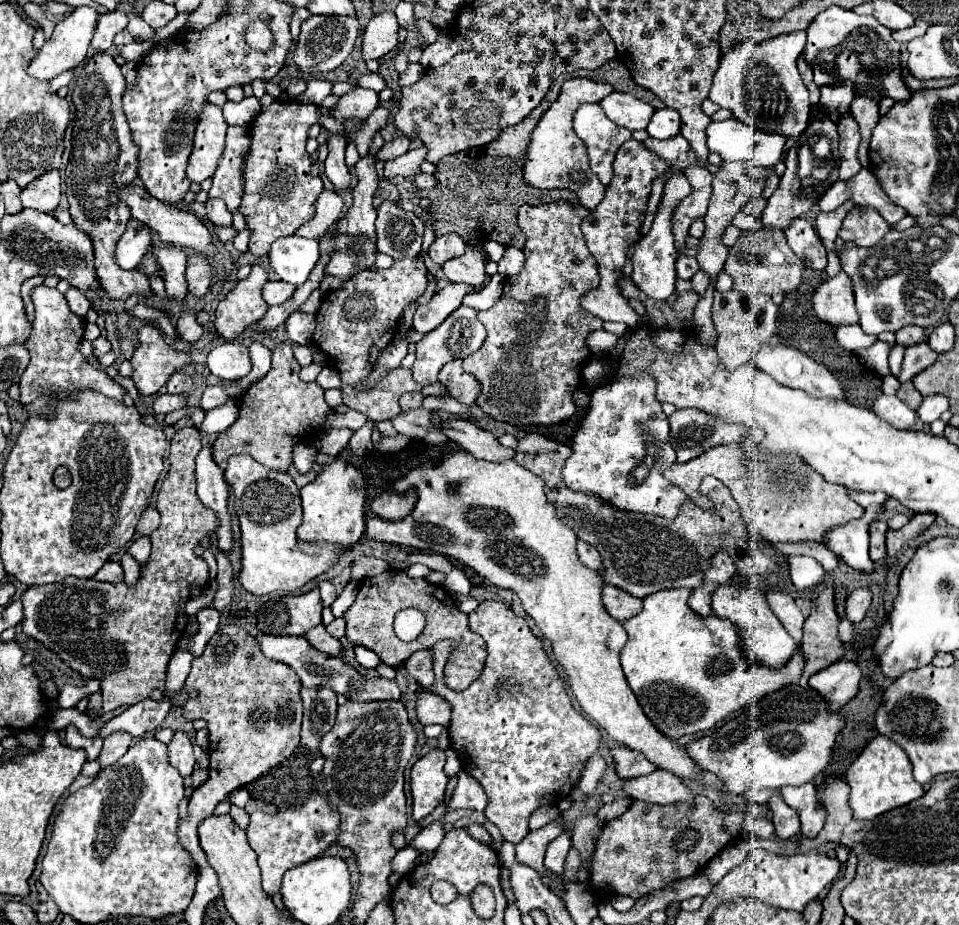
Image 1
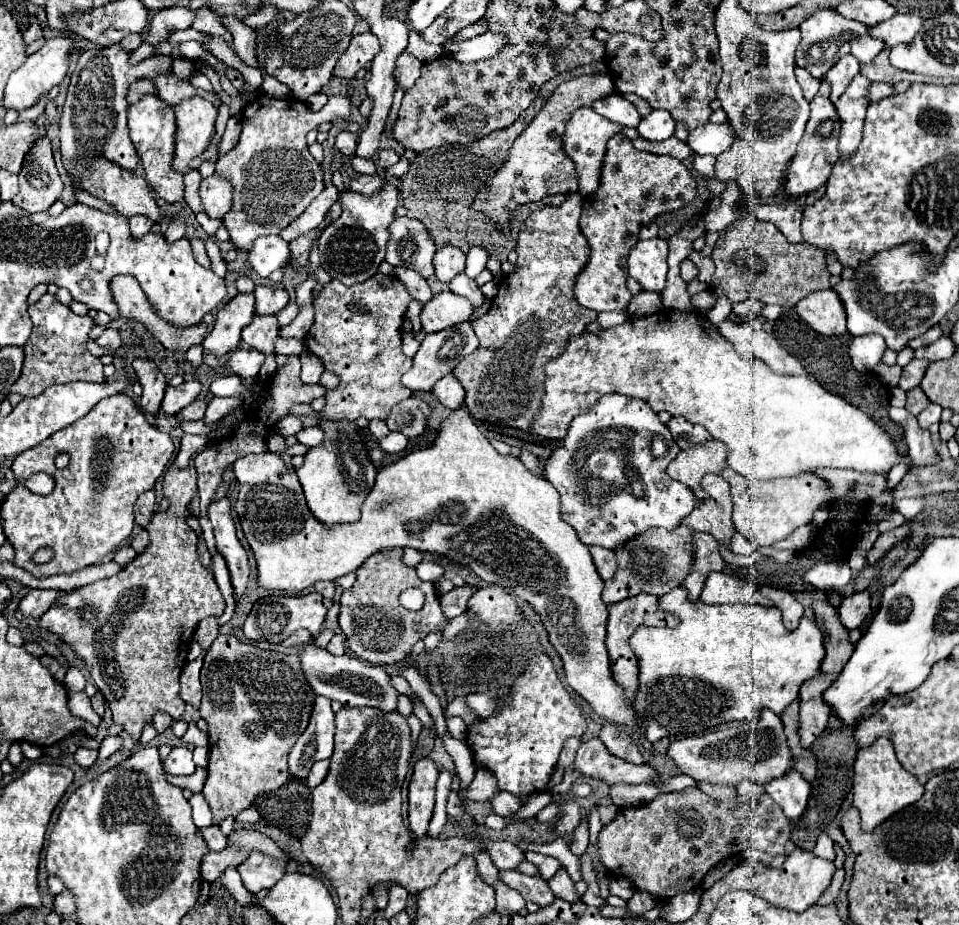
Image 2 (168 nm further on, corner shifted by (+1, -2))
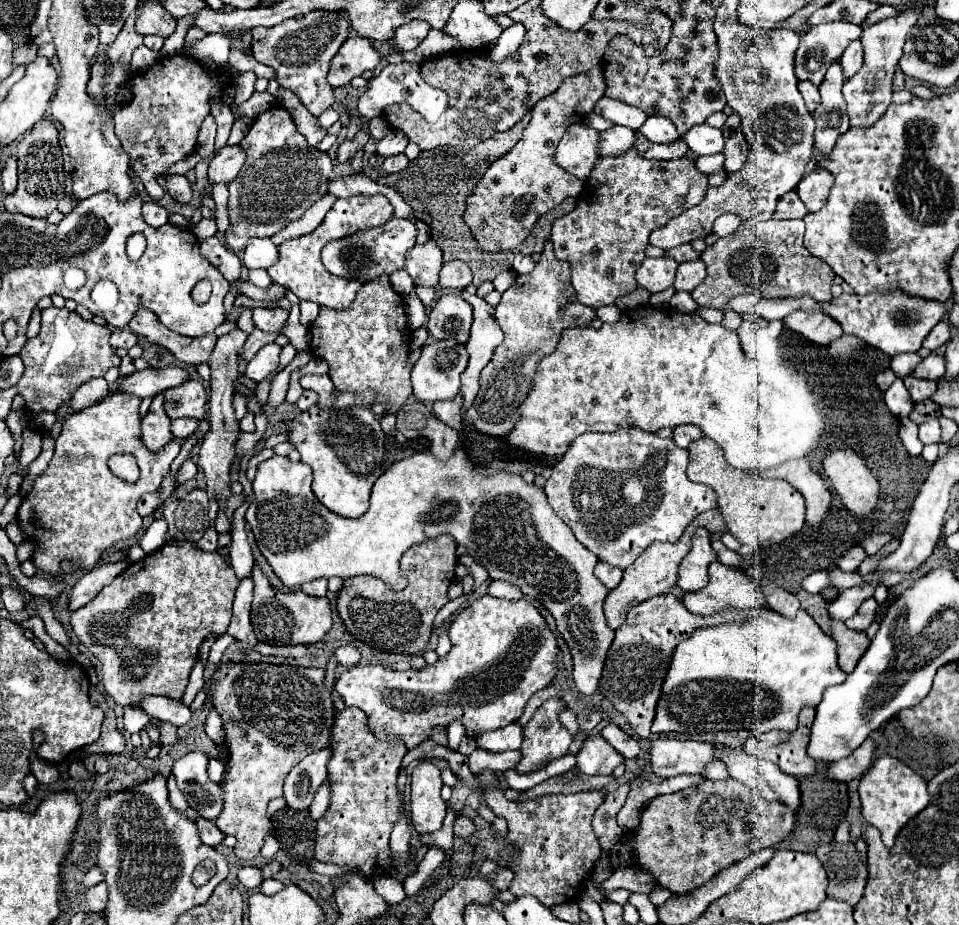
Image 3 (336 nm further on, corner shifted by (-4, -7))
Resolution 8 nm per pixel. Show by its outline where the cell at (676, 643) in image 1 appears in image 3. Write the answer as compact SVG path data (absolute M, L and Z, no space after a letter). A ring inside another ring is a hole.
M762 608L760 616L750 624L722 624L714 628L700 628L688 640L680 642L656 708L652 732L718 732L718 730L796 730L798 714L804 706L816 708L822 700L822 692L828 686L842 684L846 674L836 662L836 642L822 632L822 628L804 610L798 610L796 618L784 618L778 612Z

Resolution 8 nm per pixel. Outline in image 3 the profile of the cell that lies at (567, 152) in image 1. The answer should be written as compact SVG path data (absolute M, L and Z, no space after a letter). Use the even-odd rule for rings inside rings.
M594 66L580 76L568 78L554 94L540 100L532 108L532 118L524 128L522 138L510 152L490 164L466 200L464 220L482 250L514 250L528 236L542 214L556 208L568 196L580 196L584 182L558 168L558 164L552 160L552 154L566 128L572 122L578 122L580 114L590 114L594 110L598 98L604 96L604 88L606 84L602 80L602 68Z

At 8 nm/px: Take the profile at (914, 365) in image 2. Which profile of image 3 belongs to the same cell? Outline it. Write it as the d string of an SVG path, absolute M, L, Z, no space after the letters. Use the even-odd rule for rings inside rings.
M914 376L904 378L904 386L908 388L908 392L910 392L914 402L922 402L922 400L932 398L936 388L938 388L936 382L932 382L932 380L920 380L920 378L914 378Z

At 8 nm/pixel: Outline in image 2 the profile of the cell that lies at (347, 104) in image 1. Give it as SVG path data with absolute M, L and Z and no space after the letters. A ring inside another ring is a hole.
M259 93L255 101L245 107L239 143L229 153L221 155L215 165L215 173L233 185L233 207L223 221L237 249L249 251L253 239L261 235L279 235L315 197L319 197L325 189L323 169L311 157L305 137L321 123L349 119L351 109L351 99L343 95L331 95L321 111L311 111L307 103L299 99L275 99L265 93Z

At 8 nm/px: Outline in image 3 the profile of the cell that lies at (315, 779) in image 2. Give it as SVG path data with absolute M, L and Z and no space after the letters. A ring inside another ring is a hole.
M324 782L324 784L320 786L320 790L318 790L318 794L316 794L312 806L310 806L310 816L312 816L314 820L320 820L320 814L326 812L326 808L328 808L328 798L330 798L330 796L328 796L328 784Z

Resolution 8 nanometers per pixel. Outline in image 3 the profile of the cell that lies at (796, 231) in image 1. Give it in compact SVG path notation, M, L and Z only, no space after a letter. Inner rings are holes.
M788 192L778 200L778 208L774 212L774 220L784 220L784 218L804 218L808 214L804 202L798 198L796 192Z

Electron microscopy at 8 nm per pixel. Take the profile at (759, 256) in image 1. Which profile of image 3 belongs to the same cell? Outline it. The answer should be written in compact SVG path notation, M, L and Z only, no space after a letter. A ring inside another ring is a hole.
M742 220L738 230L732 236L720 238L716 244L708 246L700 258L708 268L706 280L692 292L692 298L696 300L698 306L708 306L708 308L722 308L732 296L740 294L760 294L766 298L786 298L786 296L800 296L800 294L810 294L818 302L826 302L832 298L830 286L834 284L834 272L832 268L822 262L820 258L814 258L802 244L804 236L804 220Z

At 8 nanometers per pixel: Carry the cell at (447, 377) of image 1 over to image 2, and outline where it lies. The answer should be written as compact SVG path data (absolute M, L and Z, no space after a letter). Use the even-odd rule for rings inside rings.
M449 373L445 375L443 379L439 379L433 387L433 395L437 395L437 399L449 407L449 409L457 409L463 405L463 399L465 399L465 389L461 385L461 381Z

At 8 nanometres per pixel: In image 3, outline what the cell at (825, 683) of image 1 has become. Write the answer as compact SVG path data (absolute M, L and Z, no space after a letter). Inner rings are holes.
M804 708L800 712L798 730L790 734L780 730L772 730L768 734L752 734L742 748L752 756L774 762L780 770L792 776L812 776L816 770L816 762L806 752L812 722L814 708Z

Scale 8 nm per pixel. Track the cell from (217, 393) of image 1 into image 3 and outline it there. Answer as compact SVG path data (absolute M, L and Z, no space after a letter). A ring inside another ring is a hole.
M176 418L174 422L172 422L172 434L176 436L176 438L188 438L188 436L192 436L194 432L196 432L196 428L198 428L198 420L194 420L194 418Z

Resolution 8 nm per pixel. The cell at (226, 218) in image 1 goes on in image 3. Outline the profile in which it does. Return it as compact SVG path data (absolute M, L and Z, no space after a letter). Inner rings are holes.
M224 146L212 158L210 168L208 168L208 178L214 184L218 184L218 182L228 184L240 172L240 168L244 166L244 160L246 160L246 154L240 146Z

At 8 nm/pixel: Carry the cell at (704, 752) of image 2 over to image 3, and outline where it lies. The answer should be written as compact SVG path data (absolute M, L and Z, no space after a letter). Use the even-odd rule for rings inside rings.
M660 736L650 748L650 766L658 778L678 774L700 774L714 758L714 744L676 740Z

